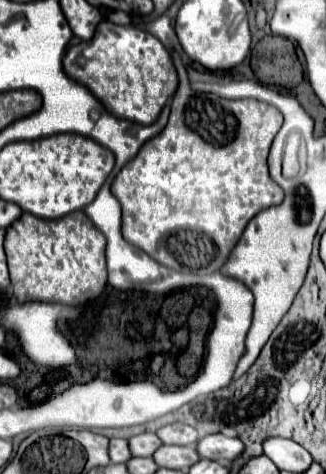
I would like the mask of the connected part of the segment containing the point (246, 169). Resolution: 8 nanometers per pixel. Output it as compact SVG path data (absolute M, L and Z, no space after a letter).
M178 86L166 128L150 138L140 152L118 172L112 194L122 206L122 236L142 248L156 262L192 274L212 274L228 260L248 220L260 210L284 200L282 188L268 176L268 150L282 126L282 114L258 100L228 100L216 94Z

